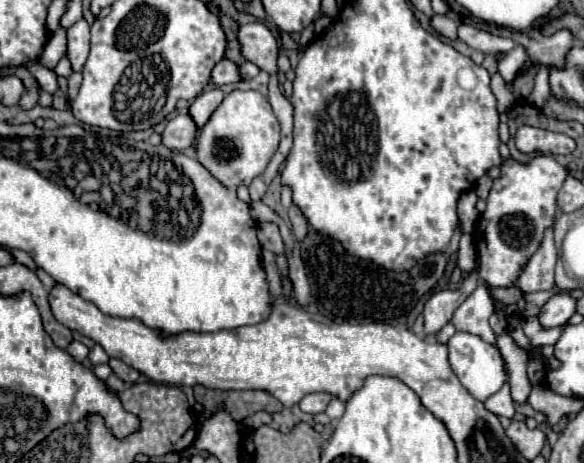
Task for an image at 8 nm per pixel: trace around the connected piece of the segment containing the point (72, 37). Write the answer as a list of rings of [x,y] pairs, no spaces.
[[[85,19],[67,29],[67,57],[73,71],[81,71],[89,55],[89,25]]]

